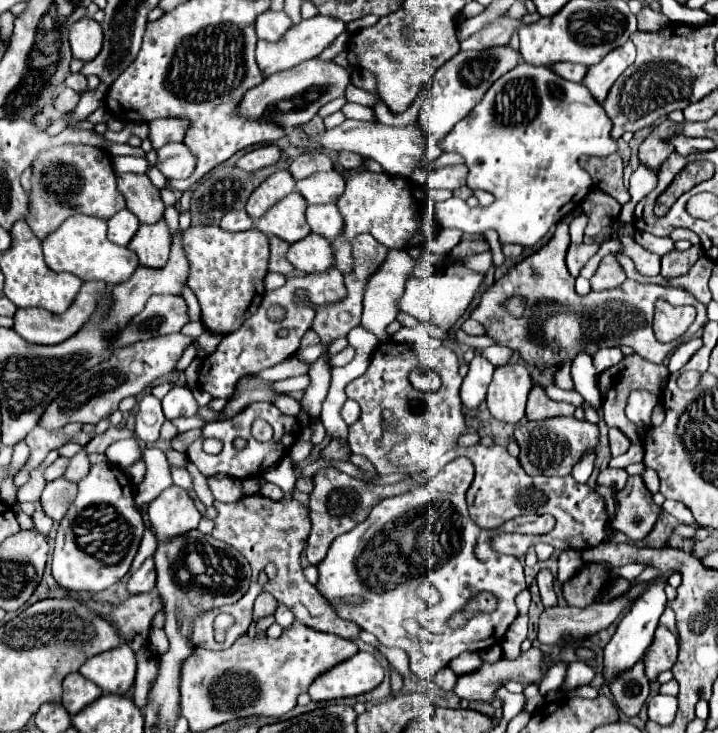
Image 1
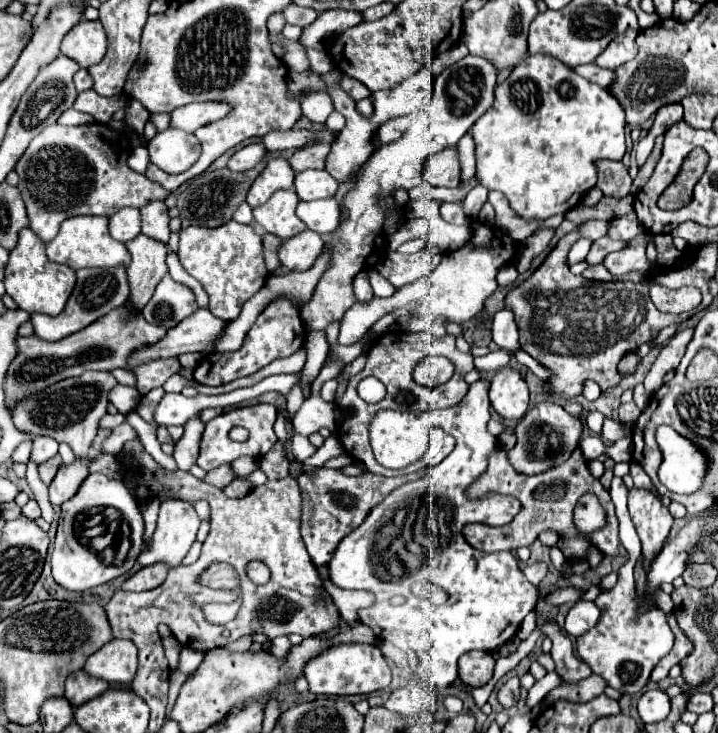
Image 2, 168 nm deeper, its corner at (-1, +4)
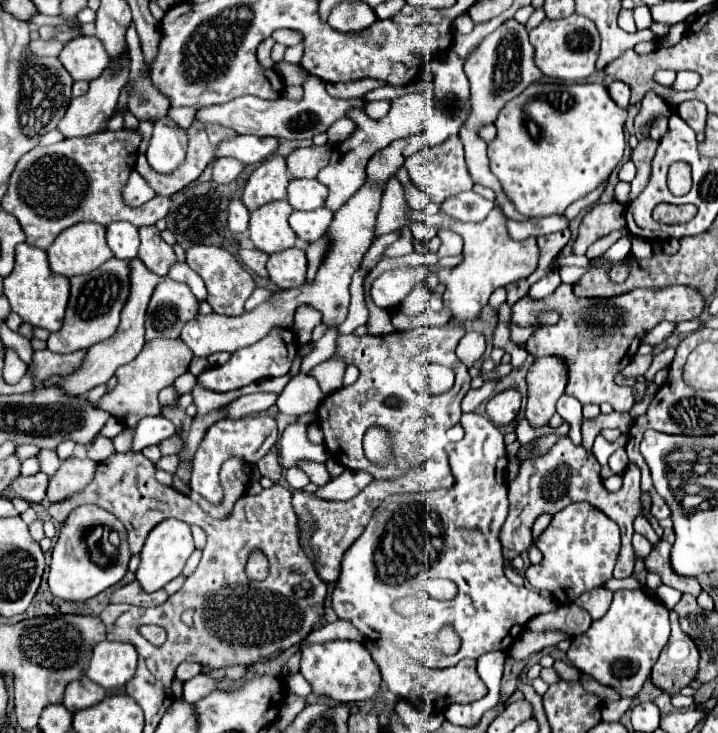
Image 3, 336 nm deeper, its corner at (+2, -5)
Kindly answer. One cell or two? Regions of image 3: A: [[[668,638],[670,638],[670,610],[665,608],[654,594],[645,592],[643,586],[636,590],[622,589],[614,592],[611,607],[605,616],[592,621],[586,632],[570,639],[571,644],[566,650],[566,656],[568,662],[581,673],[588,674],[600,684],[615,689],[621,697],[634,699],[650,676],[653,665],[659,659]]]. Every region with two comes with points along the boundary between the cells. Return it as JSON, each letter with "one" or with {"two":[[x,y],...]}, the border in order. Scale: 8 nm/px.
{"A":"one"}

